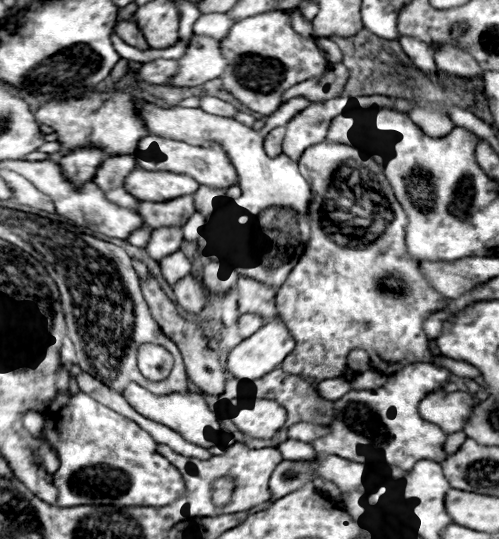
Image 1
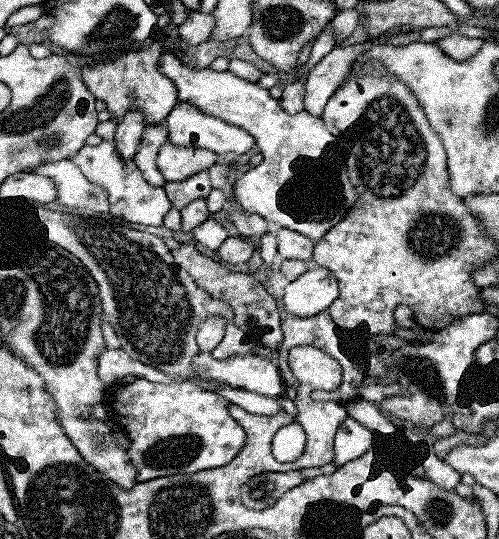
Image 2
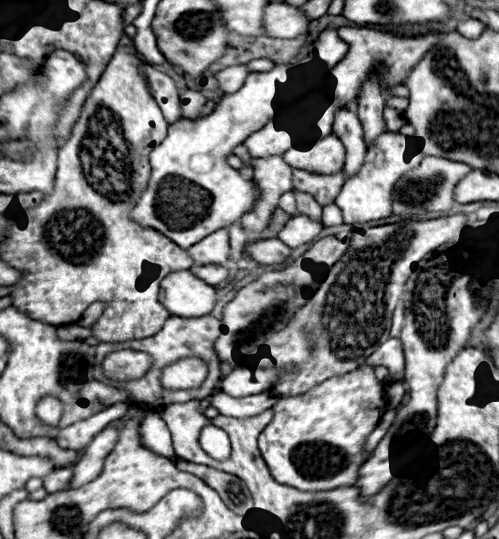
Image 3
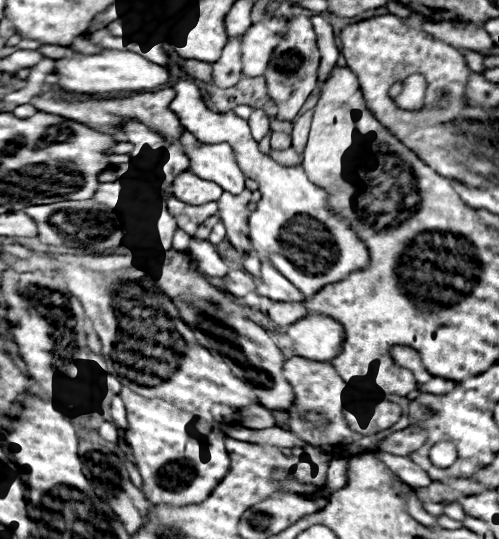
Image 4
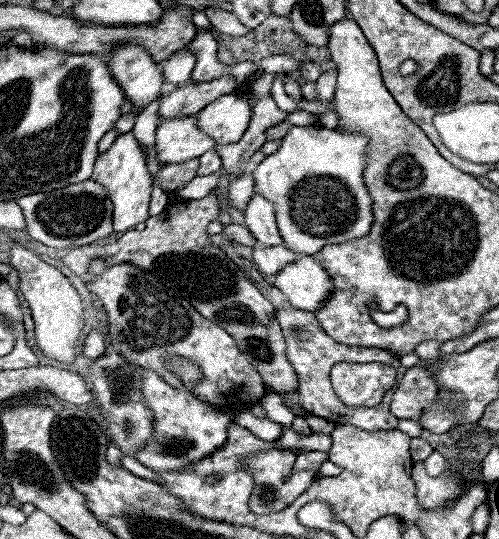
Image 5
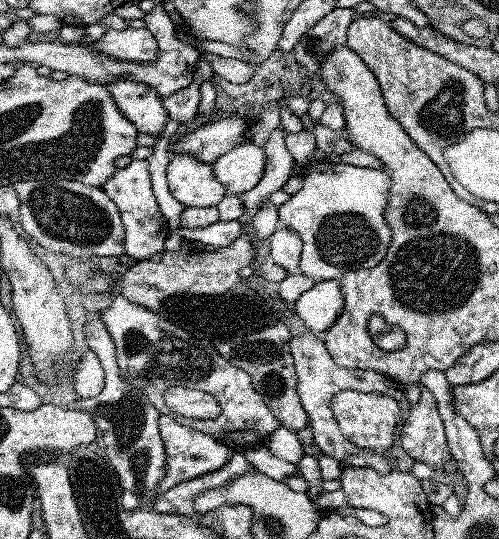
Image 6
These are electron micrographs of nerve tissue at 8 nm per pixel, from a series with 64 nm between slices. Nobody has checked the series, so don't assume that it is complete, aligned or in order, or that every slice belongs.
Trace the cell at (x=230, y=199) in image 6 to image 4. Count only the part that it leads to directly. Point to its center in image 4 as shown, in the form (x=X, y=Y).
(x=204, y=232)

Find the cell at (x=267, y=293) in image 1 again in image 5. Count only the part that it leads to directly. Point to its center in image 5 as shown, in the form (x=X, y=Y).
(x=260, y=220)

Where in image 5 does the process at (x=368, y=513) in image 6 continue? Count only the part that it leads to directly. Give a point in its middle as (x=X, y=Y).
(x=327, y=470)

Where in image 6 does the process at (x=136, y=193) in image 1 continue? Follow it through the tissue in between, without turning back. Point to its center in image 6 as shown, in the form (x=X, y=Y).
(x=191, y=183)

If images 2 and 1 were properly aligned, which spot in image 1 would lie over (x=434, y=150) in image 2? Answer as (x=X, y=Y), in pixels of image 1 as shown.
(x=401, y=213)

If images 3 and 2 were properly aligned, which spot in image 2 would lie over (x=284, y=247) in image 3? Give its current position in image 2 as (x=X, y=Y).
(x=227, y=246)

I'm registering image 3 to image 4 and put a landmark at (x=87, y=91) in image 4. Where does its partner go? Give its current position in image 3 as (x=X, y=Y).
(x=412, y=12)

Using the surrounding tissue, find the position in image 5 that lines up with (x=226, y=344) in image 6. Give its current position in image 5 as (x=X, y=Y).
(x=204, y=304)

